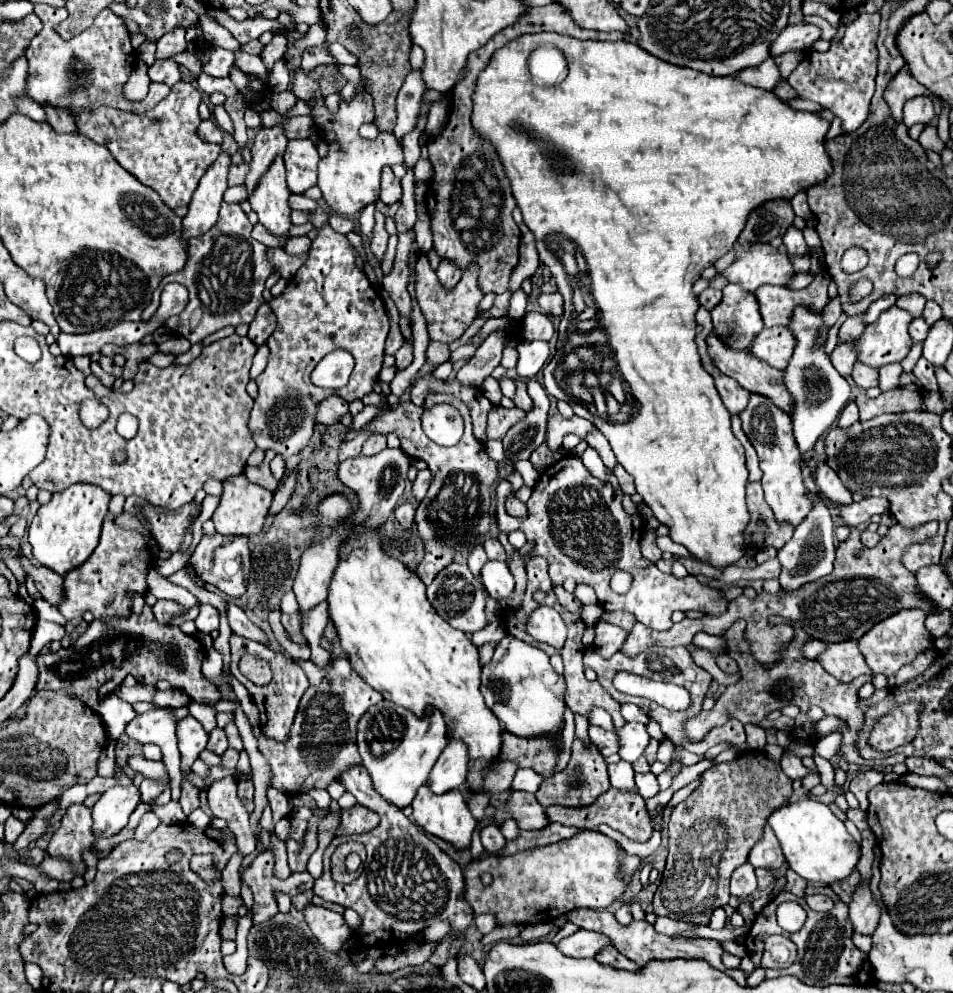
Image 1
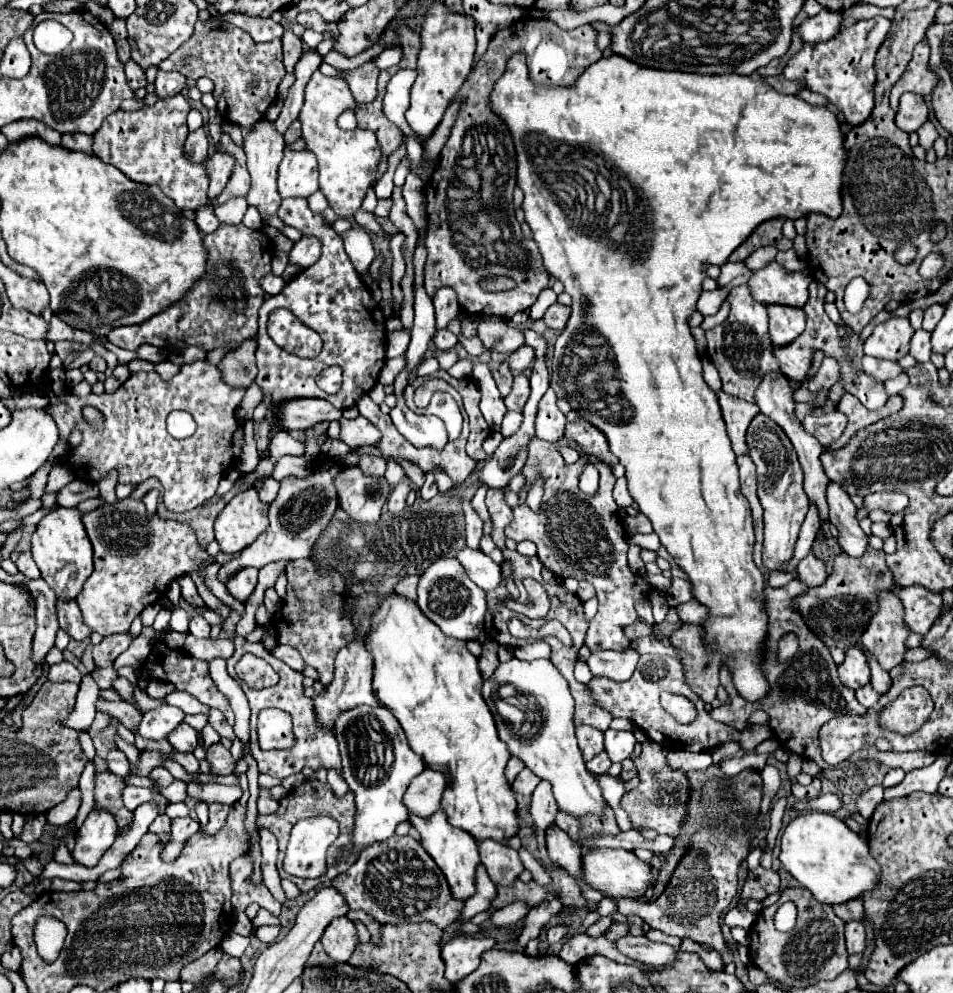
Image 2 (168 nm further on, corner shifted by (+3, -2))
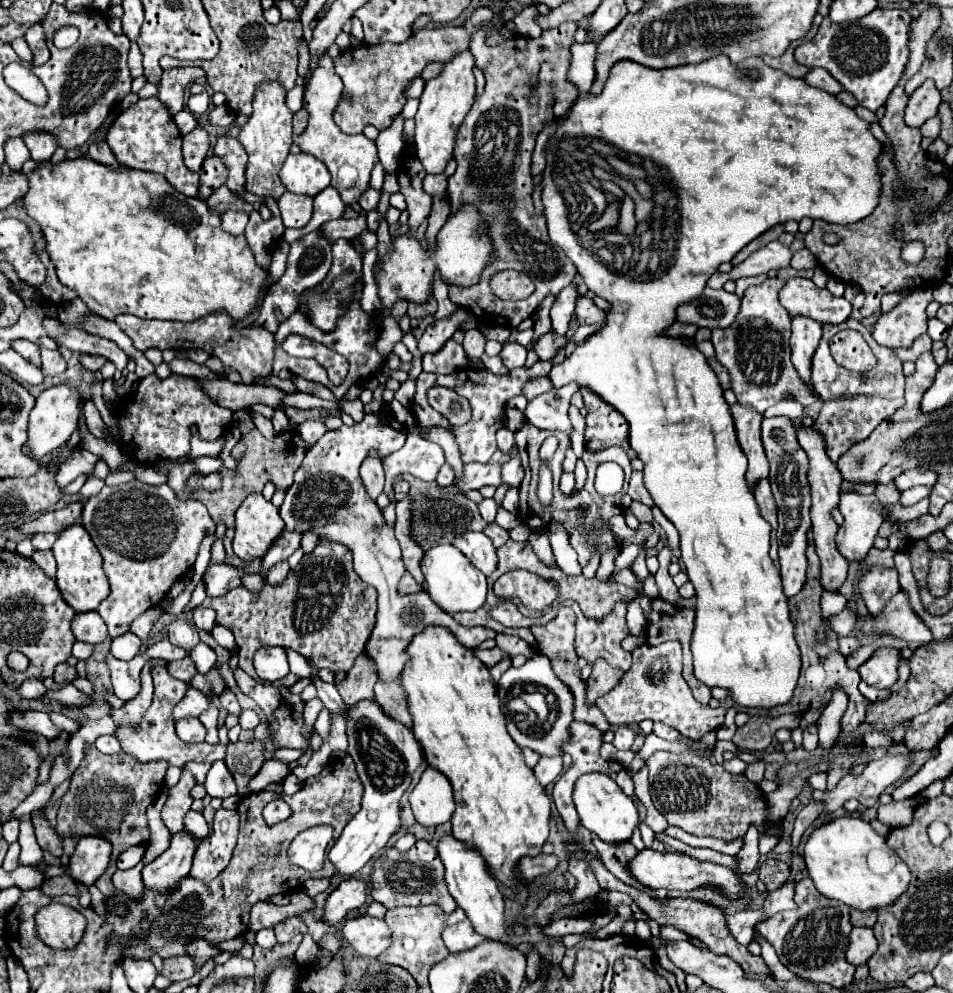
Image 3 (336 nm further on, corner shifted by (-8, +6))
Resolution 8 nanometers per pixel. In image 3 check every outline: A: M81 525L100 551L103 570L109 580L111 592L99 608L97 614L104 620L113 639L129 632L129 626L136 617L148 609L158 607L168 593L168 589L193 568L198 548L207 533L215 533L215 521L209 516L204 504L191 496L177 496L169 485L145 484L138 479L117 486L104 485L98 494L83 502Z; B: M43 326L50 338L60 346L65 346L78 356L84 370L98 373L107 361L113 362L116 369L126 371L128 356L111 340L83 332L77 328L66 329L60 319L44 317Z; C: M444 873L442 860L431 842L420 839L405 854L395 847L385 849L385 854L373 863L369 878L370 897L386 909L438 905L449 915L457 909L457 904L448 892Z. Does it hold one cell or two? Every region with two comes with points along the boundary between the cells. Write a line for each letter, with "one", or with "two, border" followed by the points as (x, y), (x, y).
A: one
B: two, border (77, 355), (82, 352), (101, 355), (106, 361)
C: one

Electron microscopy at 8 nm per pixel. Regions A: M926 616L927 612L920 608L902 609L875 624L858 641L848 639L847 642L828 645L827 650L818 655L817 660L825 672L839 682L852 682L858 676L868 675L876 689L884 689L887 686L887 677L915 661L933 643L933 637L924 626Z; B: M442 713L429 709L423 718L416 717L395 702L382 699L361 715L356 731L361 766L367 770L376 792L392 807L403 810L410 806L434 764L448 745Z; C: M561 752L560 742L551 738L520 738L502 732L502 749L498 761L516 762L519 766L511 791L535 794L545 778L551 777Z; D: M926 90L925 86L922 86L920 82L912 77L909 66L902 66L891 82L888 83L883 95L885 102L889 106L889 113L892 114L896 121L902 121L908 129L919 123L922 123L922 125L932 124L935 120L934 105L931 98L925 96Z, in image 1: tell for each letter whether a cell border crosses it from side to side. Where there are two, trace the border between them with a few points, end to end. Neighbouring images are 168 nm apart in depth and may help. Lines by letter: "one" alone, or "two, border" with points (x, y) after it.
A: two, border (857, 641), (859, 652), (868, 667), (875, 673), (887, 676)
B: one
C: two, border (519, 768), (527, 767), (534, 769), (544, 779)
D: two, border (924, 95), (911, 97), (903, 105), (902, 120)

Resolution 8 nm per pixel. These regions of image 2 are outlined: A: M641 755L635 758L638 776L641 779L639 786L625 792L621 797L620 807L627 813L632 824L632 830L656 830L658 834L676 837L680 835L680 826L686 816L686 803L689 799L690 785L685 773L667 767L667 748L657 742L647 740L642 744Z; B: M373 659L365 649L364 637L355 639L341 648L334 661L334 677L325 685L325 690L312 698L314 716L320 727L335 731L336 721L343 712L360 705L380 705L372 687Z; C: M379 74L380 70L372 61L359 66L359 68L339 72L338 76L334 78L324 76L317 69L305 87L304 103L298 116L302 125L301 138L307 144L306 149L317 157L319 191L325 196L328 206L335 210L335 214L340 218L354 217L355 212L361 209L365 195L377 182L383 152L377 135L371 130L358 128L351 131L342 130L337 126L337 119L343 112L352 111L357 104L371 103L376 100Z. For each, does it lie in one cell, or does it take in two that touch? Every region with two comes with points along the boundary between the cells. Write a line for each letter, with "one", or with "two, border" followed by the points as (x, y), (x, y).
A: one
B: one
C: two, border (337, 76), (341, 76), (345, 80), (350, 93), (358, 103)

